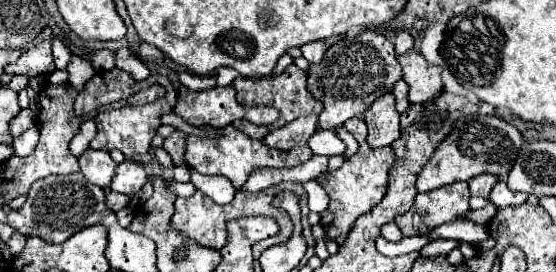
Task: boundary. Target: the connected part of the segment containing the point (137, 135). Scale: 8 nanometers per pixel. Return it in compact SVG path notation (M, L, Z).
M164 78L162 80L162 86L166 88L166 96L164 98L158 98L154 104L146 104L146 106L124 106L120 110L106 110L106 112L96 114L94 122L96 122L98 134L90 142L90 148L92 150L104 150L104 152L110 152L110 150L118 148L130 160L150 162L150 154L148 154L150 140L156 136L156 130L160 126L160 116L170 114L174 110L174 106L176 106L176 90L174 90L172 82L168 78Z

